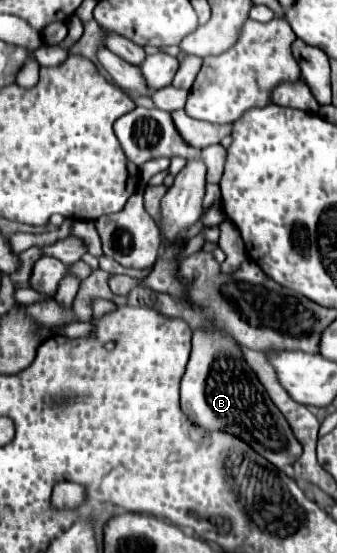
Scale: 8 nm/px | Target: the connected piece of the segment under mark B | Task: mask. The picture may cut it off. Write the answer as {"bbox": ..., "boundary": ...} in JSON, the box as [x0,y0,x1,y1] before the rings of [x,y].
{"bbox":[181,331,301,469],"boundary":[[[221,331],[193,333],[193,349],[181,379],[181,409],[195,425],[205,431],[225,431],[255,449],[277,469],[291,465],[301,455],[301,445],[293,437],[285,417],[267,397],[255,373],[247,367],[235,341]]]}

